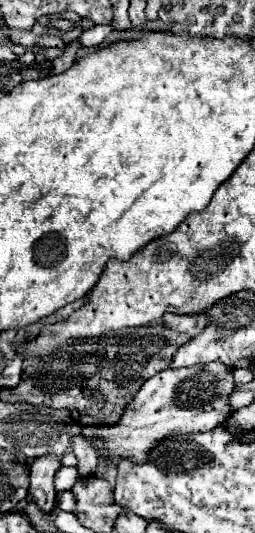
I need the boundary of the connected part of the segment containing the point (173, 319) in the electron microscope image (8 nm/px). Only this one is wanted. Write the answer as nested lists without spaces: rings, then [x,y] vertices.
[[[164,314],[164,324],[168,328],[176,328],[178,332],[196,336],[206,326],[206,314]]]

